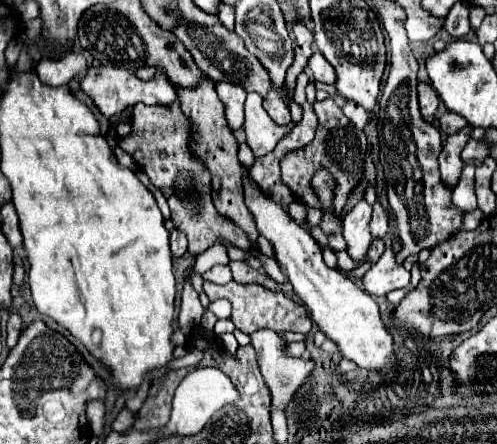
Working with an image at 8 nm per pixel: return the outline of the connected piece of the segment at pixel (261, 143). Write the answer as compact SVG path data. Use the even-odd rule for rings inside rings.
M248 93L244 133L246 133L246 143L250 145L256 157L268 155L288 129L290 125L280 127L268 117L268 113L262 107L262 97L258 93Z

